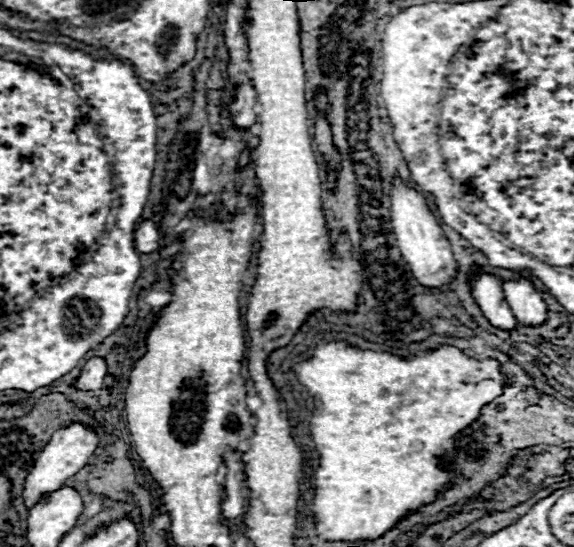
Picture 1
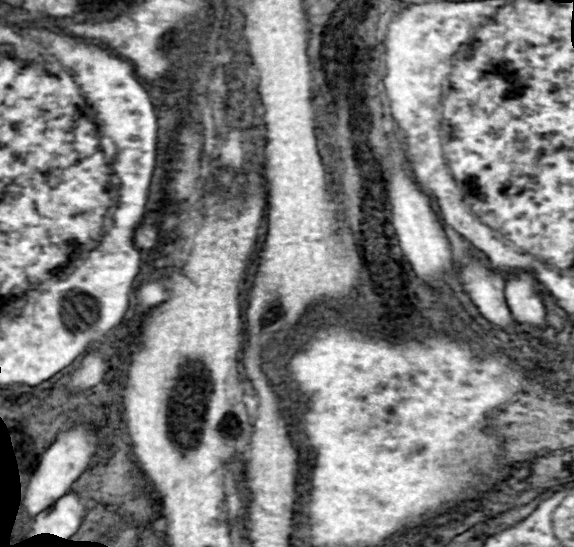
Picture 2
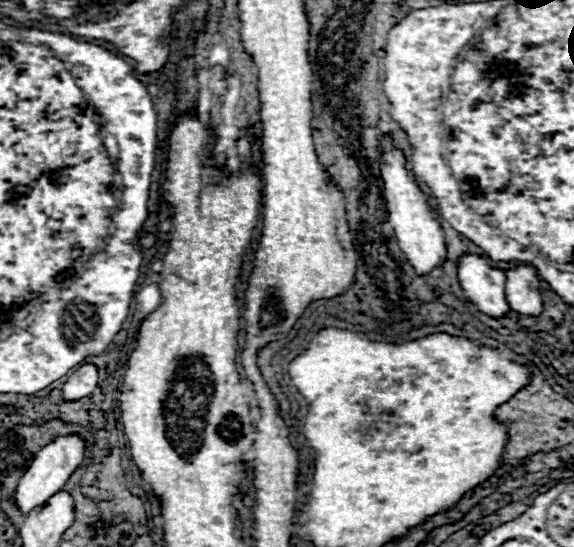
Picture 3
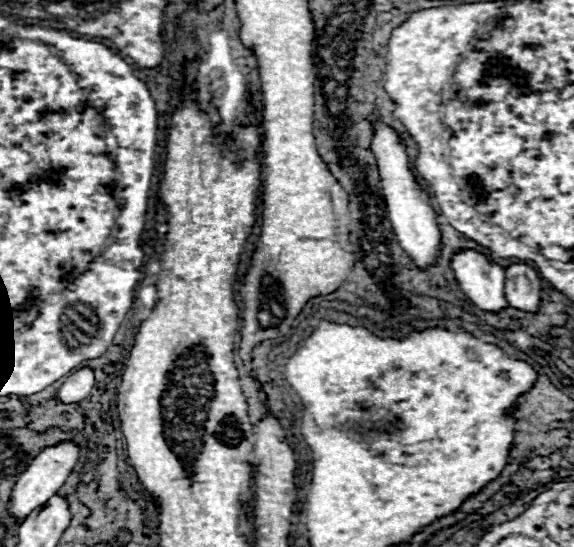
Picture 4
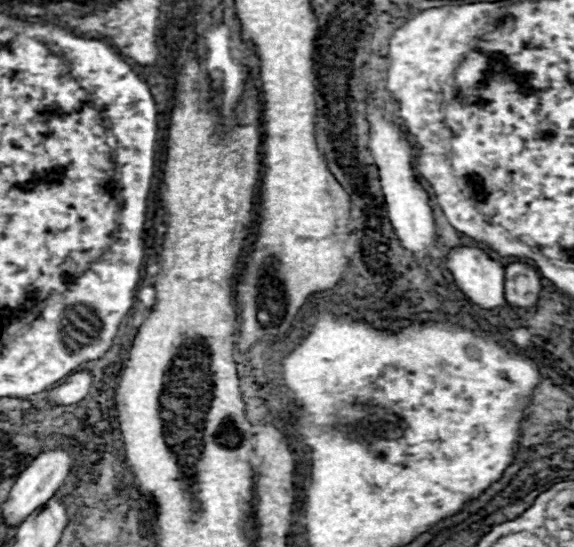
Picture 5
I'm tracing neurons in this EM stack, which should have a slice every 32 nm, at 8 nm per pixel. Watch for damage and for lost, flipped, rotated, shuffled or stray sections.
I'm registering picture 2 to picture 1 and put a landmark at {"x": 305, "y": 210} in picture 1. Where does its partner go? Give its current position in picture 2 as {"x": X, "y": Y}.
{"x": 310, "y": 211}

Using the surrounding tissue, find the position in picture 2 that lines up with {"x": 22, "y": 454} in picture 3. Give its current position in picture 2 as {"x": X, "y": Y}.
{"x": 27, "y": 456}

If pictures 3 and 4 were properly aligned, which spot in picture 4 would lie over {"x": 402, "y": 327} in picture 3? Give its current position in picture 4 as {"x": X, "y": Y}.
{"x": 402, "y": 327}

